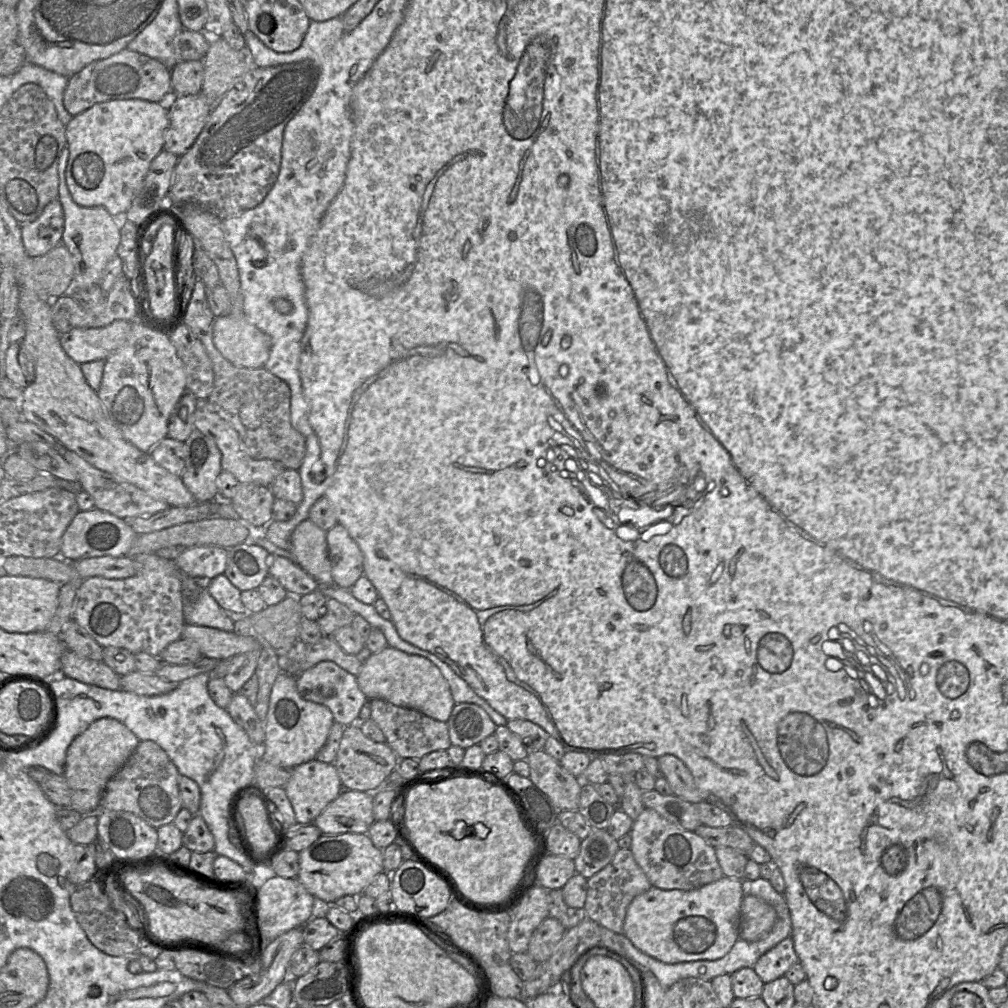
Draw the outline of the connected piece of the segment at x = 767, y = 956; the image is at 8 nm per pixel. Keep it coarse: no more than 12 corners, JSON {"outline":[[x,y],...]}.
{"outline":[[789,936],[764,953],[753,969],[764,982],[798,962]]}

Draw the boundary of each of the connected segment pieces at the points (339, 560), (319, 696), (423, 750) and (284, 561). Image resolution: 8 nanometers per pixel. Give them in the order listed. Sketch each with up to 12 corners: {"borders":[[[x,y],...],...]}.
{"borders":[[[340,523],[327,531],[335,585],[351,589],[364,555]],[[321,661],[295,677],[304,700],[345,727],[368,698],[356,676]],[[383,699],[370,719],[399,759],[452,745],[447,723]],[[271,556],[268,572],[292,595],[320,588],[283,556]]]}

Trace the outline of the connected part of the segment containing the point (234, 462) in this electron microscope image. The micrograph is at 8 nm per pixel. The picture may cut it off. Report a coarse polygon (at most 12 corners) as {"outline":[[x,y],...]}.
{"outline":[[196,399],[194,428],[214,440],[222,469],[239,483],[271,486],[286,470],[257,460],[238,432]]}

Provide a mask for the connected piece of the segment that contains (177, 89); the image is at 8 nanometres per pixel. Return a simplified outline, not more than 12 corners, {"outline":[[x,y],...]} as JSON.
{"outline":[[203,60],[178,62],[171,69],[177,96],[200,94]]}

